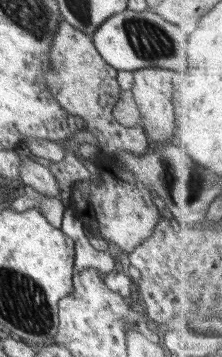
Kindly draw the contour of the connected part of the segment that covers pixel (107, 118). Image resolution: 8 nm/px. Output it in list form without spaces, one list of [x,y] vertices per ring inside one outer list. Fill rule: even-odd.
[[[62,20],[63,23],[59,25],[57,33],[54,35],[53,43],[50,49],[50,70],[43,79],[50,83],[50,92],[54,98],[59,101],[71,115],[82,117],[87,123],[87,130],[89,130],[100,141],[100,145],[104,148],[104,153],[116,153],[118,151],[126,151],[142,155],[148,153],[155,146],[146,137],[144,129],[141,129],[141,124],[133,127],[125,127],[111,114],[113,107],[120,99],[120,92],[122,89],[117,81],[117,71],[112,65],[109,65],[101,54],[97,51],[92,37],[85,35],[83,31],[75,29],[70,23]]]

